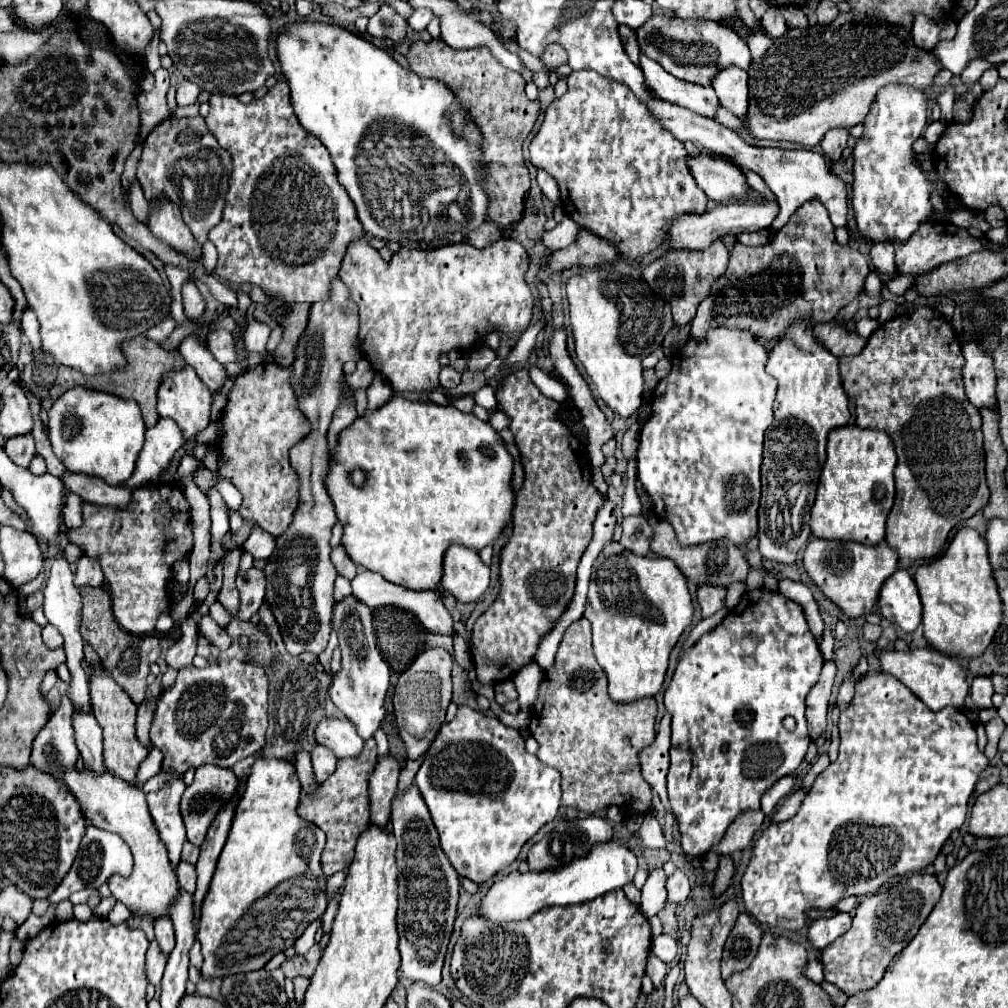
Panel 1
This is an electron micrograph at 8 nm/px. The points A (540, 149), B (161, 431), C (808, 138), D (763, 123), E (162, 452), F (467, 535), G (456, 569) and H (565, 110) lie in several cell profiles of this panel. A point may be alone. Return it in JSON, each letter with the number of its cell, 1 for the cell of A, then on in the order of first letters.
{"A":1,"B":2,"C":3,"D":3,"E":2,"F":4,"G":5,"H":1}

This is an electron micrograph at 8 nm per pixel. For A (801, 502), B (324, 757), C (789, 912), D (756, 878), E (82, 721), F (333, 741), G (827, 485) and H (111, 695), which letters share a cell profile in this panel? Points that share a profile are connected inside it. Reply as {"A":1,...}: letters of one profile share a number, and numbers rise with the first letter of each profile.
{"A":1,"B":2,"C":3,"D":3,"E":4,"F":5,"G":6,"H":7}

